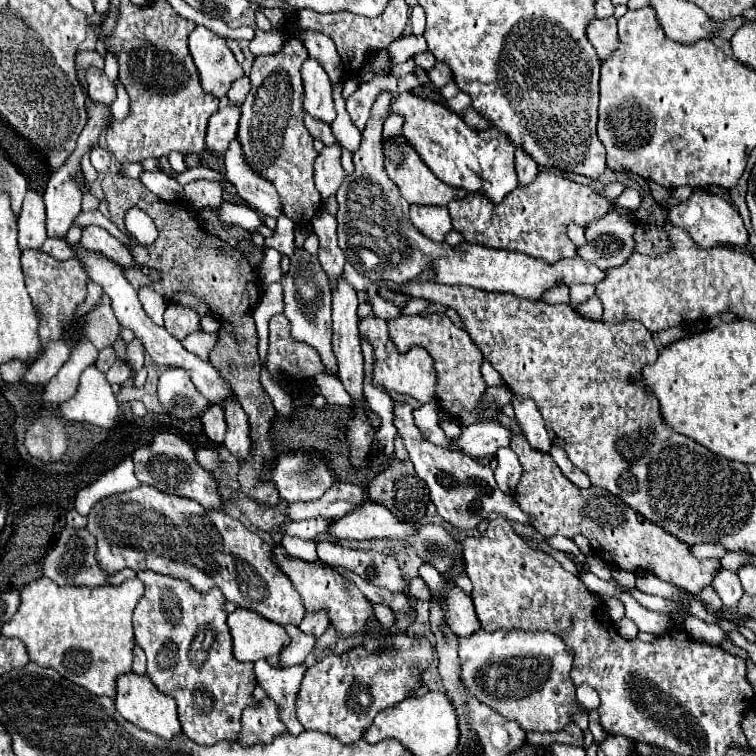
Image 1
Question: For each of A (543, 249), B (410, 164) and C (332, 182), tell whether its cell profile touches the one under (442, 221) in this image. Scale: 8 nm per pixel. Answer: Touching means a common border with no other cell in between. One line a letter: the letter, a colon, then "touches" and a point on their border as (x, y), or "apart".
A: touches (449, 216)
B: touches (428, 205)
C: apart

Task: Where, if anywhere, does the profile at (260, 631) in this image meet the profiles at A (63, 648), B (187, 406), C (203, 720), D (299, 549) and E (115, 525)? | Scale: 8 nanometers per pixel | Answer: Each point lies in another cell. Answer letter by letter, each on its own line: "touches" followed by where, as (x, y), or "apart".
A: apart
B: apart
C: touches (232, 643)
D: apart
E: touches (261, 615)

